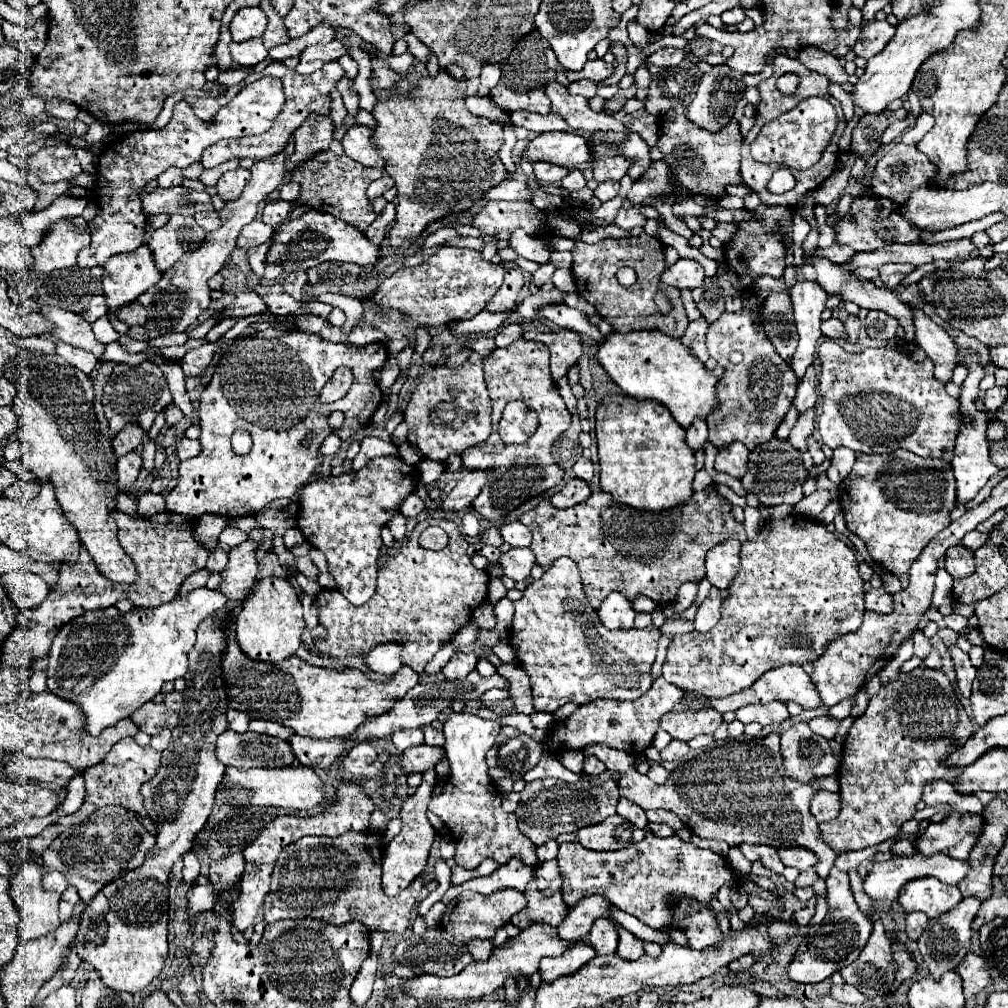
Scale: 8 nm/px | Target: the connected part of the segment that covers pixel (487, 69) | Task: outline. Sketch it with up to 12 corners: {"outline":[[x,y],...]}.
{"outline":[[483,65],[479,95],[489,91],[499,83],[499,65]]}

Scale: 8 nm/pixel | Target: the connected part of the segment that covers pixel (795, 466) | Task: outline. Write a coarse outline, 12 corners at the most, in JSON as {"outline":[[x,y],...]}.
{"outline":[[773,435],[749,453],[741,485],[761,505],[803,499],[805,465]]}

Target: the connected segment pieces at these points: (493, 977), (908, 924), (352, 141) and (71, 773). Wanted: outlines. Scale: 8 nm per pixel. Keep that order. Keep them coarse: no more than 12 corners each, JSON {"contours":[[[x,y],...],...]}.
{"contours":[[[535,923],[487,961],[455,977],[401,979],[403,993],[433,1005],[479,999],[507,977],[533,975],[541,957],[561,955],[563,939]],[[923,913],[905,915],[905,933],[917,941],[927,927]],[[351,125],[341,139],[343,151],[365,167],[383,169],[371,129]],[[13,753],[5,775],[67,787],[79,775],[53,759]]]}

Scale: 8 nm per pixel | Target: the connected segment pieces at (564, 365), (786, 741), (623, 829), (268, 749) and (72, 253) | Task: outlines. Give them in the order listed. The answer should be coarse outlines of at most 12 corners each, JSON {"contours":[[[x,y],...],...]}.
{"contours":[[[525,331],[523,339],[541,341],[551,351],[551,377],[565,377],[581,357],[575,331]],[[807,723],[783,731],[787,775],[833,775],[839,759]],[[613,815],[579,829],[585,849],[615,851],[641,841],[645,831]],[[225,731],[217,759],[225,767],[291,765],[287,741]],[[83,217],[63,219],[31,249],[35,271],[73,267],[89,247]]]}

